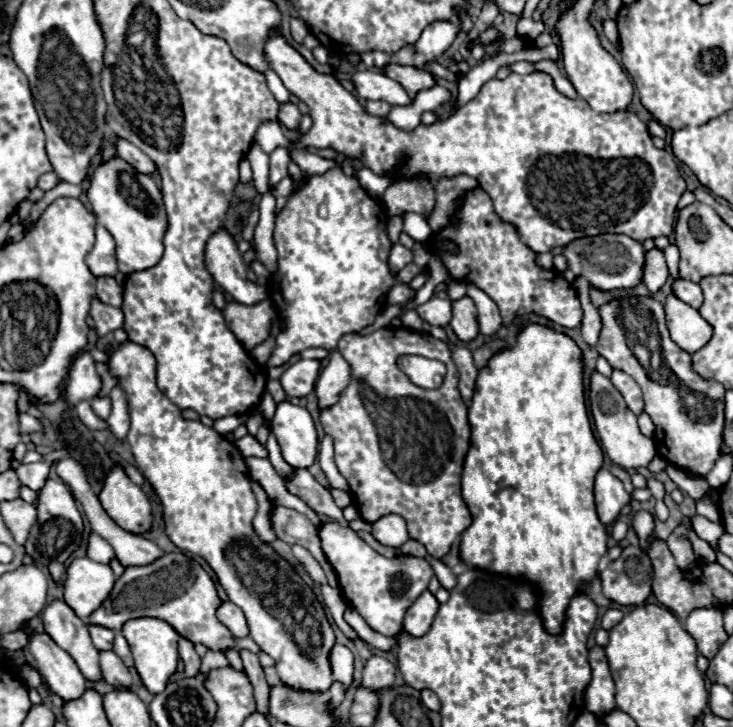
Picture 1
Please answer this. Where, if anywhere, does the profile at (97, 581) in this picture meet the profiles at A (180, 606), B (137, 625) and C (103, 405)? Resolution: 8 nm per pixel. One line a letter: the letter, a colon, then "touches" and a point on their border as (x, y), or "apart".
A: touches (105, 600)
B: apart
C: apart

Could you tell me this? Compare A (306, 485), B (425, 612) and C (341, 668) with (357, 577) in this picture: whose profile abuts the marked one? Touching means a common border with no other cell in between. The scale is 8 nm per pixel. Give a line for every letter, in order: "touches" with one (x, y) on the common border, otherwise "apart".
A: touches (336, 522)
B: touches (410, 607)
C: apart

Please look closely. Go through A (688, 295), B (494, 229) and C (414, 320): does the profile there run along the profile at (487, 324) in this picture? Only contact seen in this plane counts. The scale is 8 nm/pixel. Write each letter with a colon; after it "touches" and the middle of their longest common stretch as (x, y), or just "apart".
A: apart
B: touches (489, 297)
C: apart

